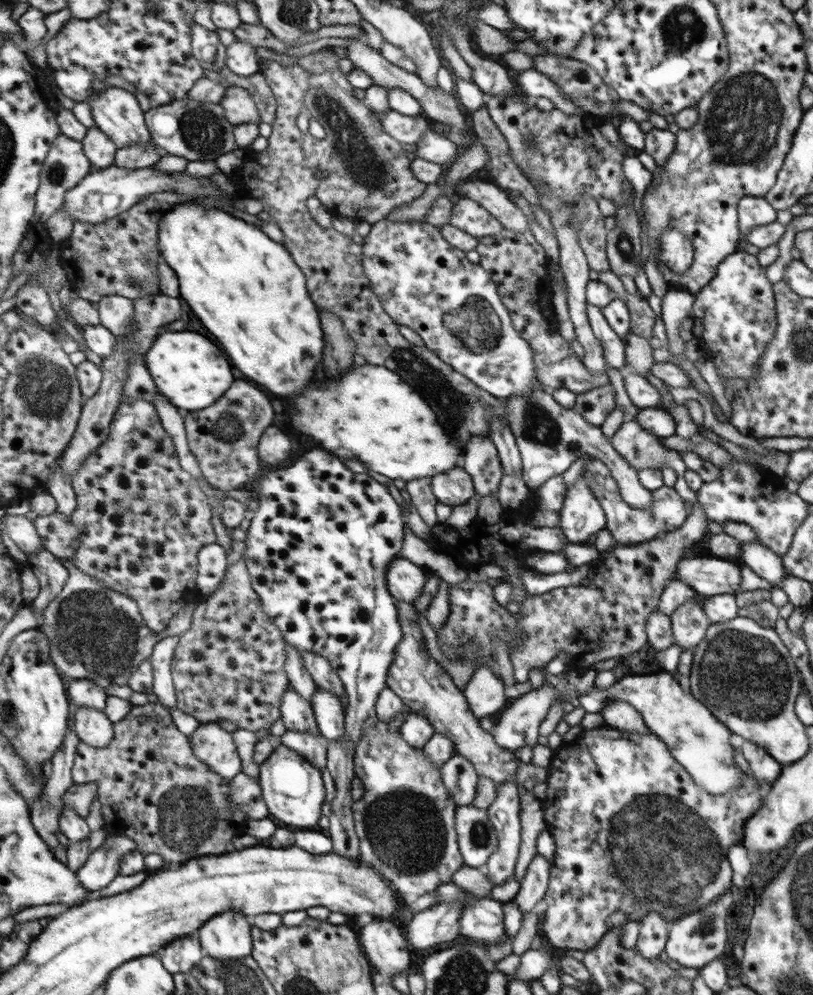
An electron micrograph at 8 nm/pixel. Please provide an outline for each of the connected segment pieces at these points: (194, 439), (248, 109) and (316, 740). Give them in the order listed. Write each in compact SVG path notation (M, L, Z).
M236 382L220 402L200 411L189 411L186 426L191 450L201 463L205 479L215 488L228 493L244 490L258 476L265 464L261 458L260 444L266 430L274 424L276 410L272 400L252 386L250 382Z
M233 85L229 87L227 96L221 104L228 112L228 119L238 125L262 124L262 114L255 96L247 88Z
M289 730L281 740L284 745L306 755L316 767L329 768L329 748L330 740L322 733L311 734L311 732L301 732L300 730Z

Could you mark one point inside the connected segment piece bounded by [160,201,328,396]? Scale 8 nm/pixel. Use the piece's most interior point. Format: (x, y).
(232, 273)

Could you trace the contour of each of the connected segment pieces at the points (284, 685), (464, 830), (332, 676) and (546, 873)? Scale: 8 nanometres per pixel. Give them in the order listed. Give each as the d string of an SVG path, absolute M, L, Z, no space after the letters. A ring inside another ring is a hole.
M246 559L228 568L218 591L206 596L194 610L191 629L181 636L173 662L175 685L179 696L179 708L196 716L202 723L230 720L242 729L254 733L262 729L270 731L272 724L284 718L284 695L292 686L288 674L288 646L284 631L268 615L261 595L256 593L251 569Z
M474 804L459 805L455 820L463 860L468 866L483 869L499 846L498 832L490 814Z
M306 651L303 655L304 660L306 660L306 667L310 669L310 673L318 682L318 686L324 687L324 689L328 689L340 697L349 696L345 682L328 657L314 651Z
M540 854L534 856L524 878L522 878L520 890L514 898L523 914L528 914L544 898L550 878L550 870L550 862L544 856Z

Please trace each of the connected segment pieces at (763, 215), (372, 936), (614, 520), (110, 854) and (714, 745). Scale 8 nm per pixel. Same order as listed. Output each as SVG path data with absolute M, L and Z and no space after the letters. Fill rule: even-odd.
M745 196L740 199L740 235L744 235L744 241L748 241L748 231L760 225L774 223L777 210L764 197Z
M380 917L372 918L362 927L360 941L378 973L387 978L408 973L410 952L400 928L392 920Z
M595 458L587 460L583 478L591 494L594 494L596 501L600 503L605 513L607 523L605 529L612 533L617 543L636 544L650 541L660 533L670 533L671 528L680 528L689 516L686 502L680 497L680 494L673 487L664 485L652 491L652 506L648 506L648 509L632 508L621 498L617 483L611 476L611 471Z
M129 836L107 837L106 847L95 850L86 865L77 872L80 882L92 892L110 886L121 874L122 857L138 849L138 841Z
M660 670L657 673L638 676L624 676L612 685L610 688L596 688L592 686L590 691L578 696L580 707L586 712L604 711L604 707L608 703L612 703L612 699L622 699L632 705L634 709L640 712L647 728L658 737L664 736L664 740L668 740L668 744L672 744L672 752L676 752L676 760L684 766L695 778L696 784L708 794L723 795L726 792L734 791L743 783L744 772L734 761L734 746L730 742L732 736L731 730L717 718L714 713L703 703L699 701L690 689L687 688L685 680L674 677L672 673Z

